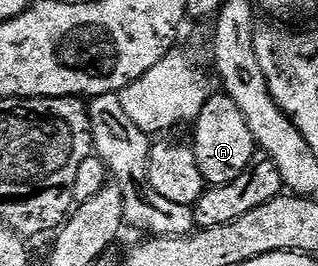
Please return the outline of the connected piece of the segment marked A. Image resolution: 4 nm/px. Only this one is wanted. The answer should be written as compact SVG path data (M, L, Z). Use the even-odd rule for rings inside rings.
M215 92L203 105L197 118L192 122L194 141L192 148L196 155L196 164L200 166L200 175L204 175L207 186L227 185L236 179L236 175L246 172L246 168L256 160L256 146L252 130L244 119L244 114L225 92Z

